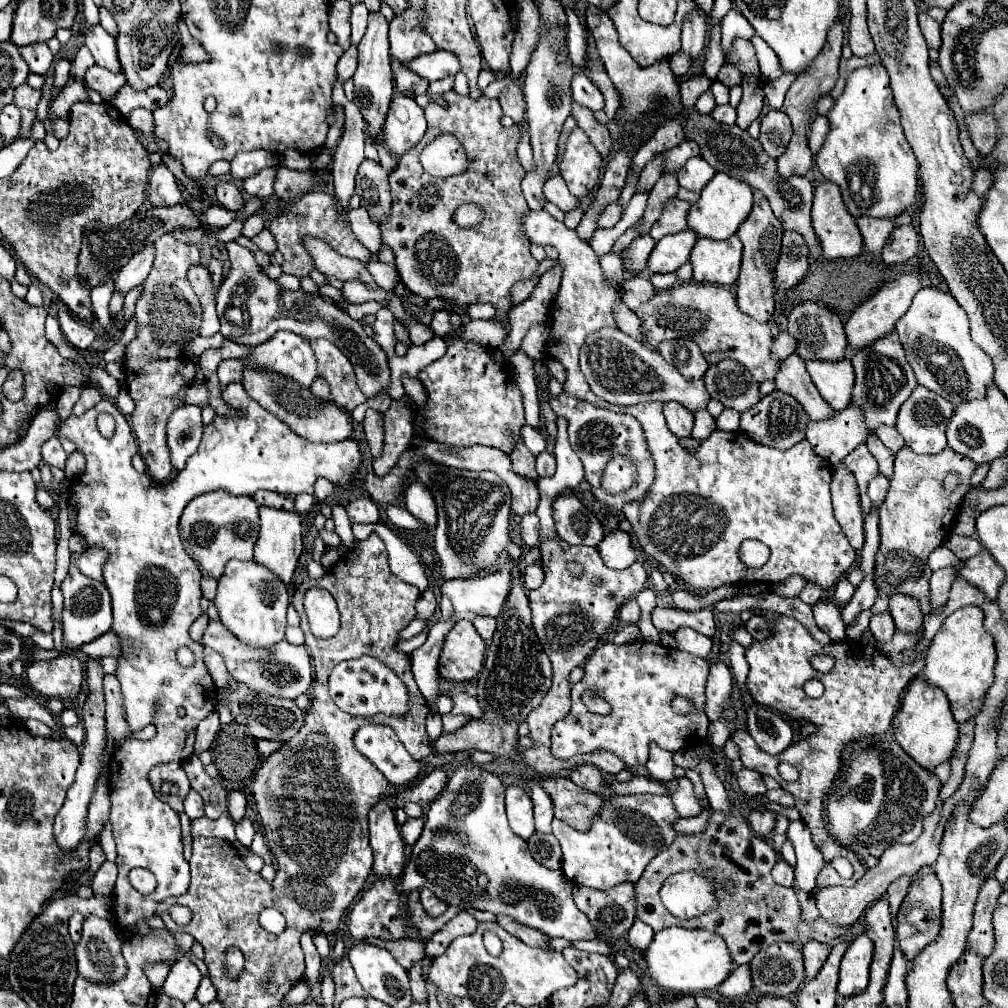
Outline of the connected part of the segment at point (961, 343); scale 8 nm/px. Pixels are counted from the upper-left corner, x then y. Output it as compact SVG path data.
M922 288L914 296L908 312L896 322L896 332L906 358L916 372L918 384L944 396L954 406L986 396L986 388L992 384L994 374L992 360L970 340L966 312L958 306L952 294L936 288Z

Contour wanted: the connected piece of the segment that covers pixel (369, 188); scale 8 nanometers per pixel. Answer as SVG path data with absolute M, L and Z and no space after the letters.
M364 160L356 172L356 194L362 200L362 208L370 212L374 222L380 222L388 216L392 200L388 174L378 162Z

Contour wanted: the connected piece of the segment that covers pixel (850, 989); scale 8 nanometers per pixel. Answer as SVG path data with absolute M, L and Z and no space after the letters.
M860 934L850 942L840 964L840 982L838 982L840 996L848 998L866 990L872 954L874 942L866 934Z

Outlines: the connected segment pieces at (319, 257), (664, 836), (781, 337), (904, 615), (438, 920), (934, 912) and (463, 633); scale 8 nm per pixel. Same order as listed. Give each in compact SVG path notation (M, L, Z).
M306 236L302 240L302 244L306 244L304 248L308 250L316 270L320 270L324 276L336 276L340 282L346 280L362 280L366 282L370 288L378 288L376 282L372 280L372 276L366 270L366 264L354 258L346 258L346 256L338 256L338 252L334 248L330 248L324 240Z
M614 794L608 800L604 800L600 814L594 816L590 830L578 832L566 822L554 818L552 822L552 834L558 838L562 846L562 872L570 882L578 882L582 886L590 886L596 890L608 890L620 882L636 882L648 862L662 850L666 850L672 842L676 832L672 830L672 822L678 818L672 798L670 796L654 796L654 794Z
M778 334L774 338L774 346L772 346L772 352L778 360L786 360L792 352L796 350L796 340L790 336L790 334Z
M906 594L890 596L890 614L896 622L896 628L902 632L918 632L924 618L918 600Z
M412 890L412 892L408 894L406 906L408 906L410 918L412 918L414 926L418 928L422 940L428 940L428 938L430 938L436 930L440 930L450 918L454 918L458 912L462 912L462 908L450 906L450 908L448 908L444 914L440 914L440 916L430 916L430 914L426 914L426 910L424 910L422 904L420 904L420 890Z
M924 866L920 872L914 874L914 882L898 910L896 938L906 960L912 962L918 952L922 952L930 942L934 942L940 934L940 928L942 928L942 886L934 872L934 866Z
M460 620L447 634L440 654L440 676L454 684L466 684L478 676L484 664L486 644L472 622Z

